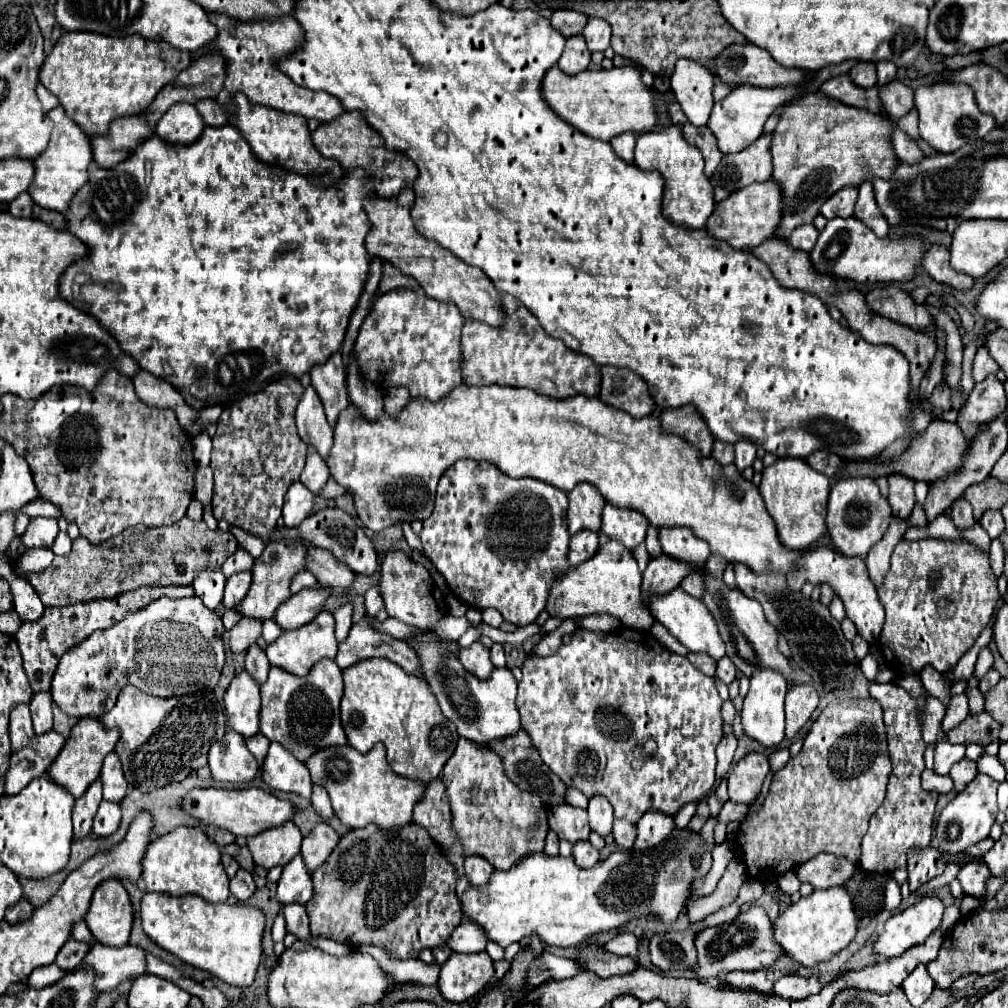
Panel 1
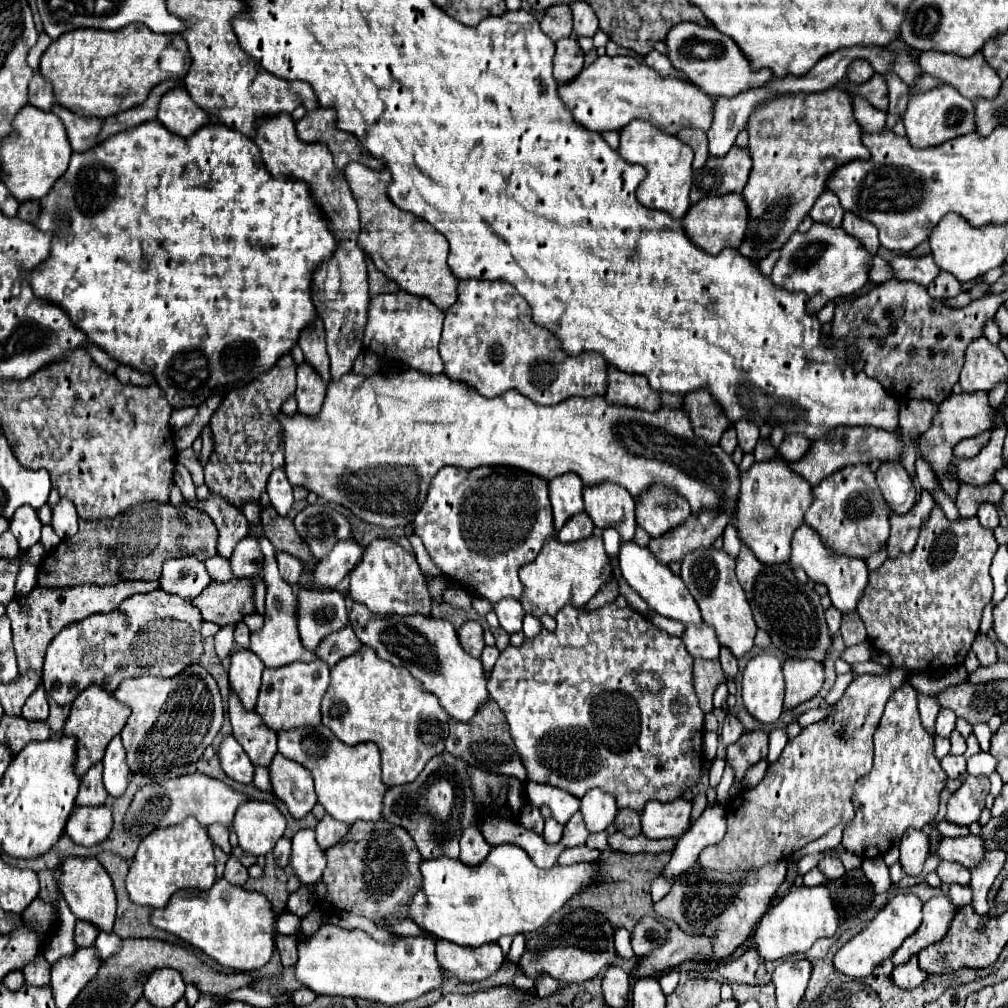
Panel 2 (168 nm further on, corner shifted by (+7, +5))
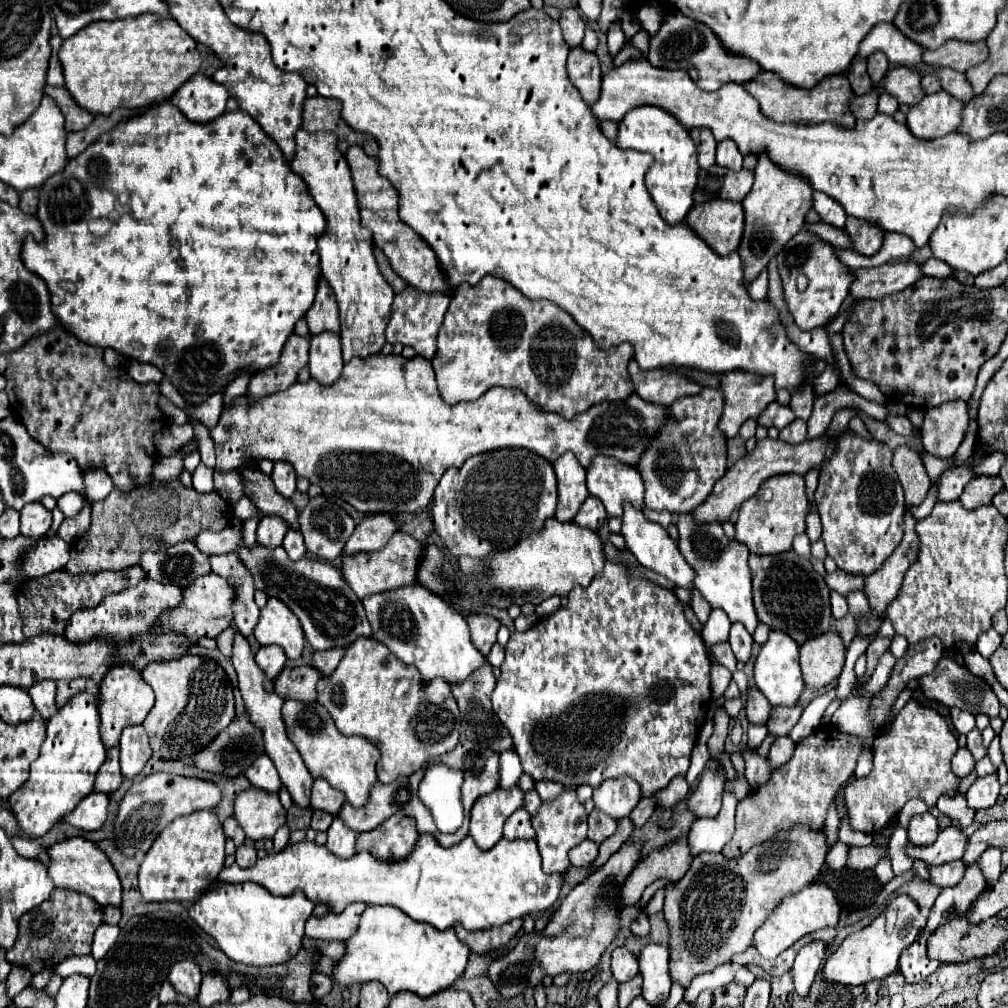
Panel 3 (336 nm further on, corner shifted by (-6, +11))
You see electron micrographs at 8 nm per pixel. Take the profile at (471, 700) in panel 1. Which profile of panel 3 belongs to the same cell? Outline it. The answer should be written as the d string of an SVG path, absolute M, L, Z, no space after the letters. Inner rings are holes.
M407 585L383 591L363 599L373 639L389 647L389 651L407 665L415 665L423 679L443 677L445 681L463 681L485 663L485 657L473 647L465 619L447 603L421 585Z

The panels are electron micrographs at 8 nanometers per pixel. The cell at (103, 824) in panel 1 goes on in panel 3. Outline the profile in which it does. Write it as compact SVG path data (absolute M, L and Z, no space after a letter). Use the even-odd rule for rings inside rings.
M93 791L85 799L81 799L75 811L69 811L63 817L63 821L83 831L95 831L107 821L107 805L109 805L109 797L105 793Z

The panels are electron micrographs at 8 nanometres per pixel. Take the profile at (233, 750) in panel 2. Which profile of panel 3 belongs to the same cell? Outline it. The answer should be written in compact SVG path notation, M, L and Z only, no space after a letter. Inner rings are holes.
M261 755L255 759L255 763L247 769L245 777L251 781L253 787L263 789L267 793L279 793L281 789L281 779L279 773L273 765L273 761L267 755Z

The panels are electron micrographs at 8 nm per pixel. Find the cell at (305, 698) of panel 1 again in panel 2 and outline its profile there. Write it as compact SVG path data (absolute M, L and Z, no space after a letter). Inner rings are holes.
M322 661L292 663L278 669L266 669L262 673L256 713L262 717L264 725L274 733L298 729L302 725L320 725L322 721L320 707L328 683L330 683L330 667L322 665Z

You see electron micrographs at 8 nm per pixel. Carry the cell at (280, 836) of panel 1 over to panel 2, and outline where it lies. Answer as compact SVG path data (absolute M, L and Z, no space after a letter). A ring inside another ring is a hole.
M248 801L238 809L232 827L238 833L240 847L250 855L260 857L270 853L284 835L286 817L274 803Z

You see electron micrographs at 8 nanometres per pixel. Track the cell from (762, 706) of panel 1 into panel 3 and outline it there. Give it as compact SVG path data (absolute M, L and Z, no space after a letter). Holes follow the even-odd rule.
M771 631L767 643L761 645L761 651L755 659L755 683L763 691L763 695L769 699L771 705L795 705L805 683L801 677L799 667L799 645L785 635L783 631Z

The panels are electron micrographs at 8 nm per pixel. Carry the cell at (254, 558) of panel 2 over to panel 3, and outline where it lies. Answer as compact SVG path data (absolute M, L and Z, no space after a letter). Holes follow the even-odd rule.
M263 515L259 521L259 527L257 527L257 543L265 545L265 547L277 547L283 543L287 529L289 529L289 525L281 517Z

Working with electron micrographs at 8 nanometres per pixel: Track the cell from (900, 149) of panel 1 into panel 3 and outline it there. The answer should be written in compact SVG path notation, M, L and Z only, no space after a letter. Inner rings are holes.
M855 55L855 59L851 61L851 67L847 71L847 77L851 81L851 89L855 95L863 95L867 91L871 91L871 79L865 67L865 59L859 59L859 55Z

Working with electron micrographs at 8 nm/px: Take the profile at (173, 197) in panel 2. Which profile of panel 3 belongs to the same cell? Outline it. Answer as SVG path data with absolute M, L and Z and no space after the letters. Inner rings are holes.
M169 101L153 105L127 119L127 123L119 123L119 127L103 133L95 143L91 143L91 147L73 157L59 175L47 179L39 193L35 217L43 223L47 239L43 239L43 243L35 243L35 239L27 237L27 243L23 243L23 263L27 263L27 269L35 271L35 275L47 283L47 289L51 291L51 311L59 319L59 325L67 327L67 331L77 339L83 339L83 343L103 349L111 347L125 357L159 367L177 391L193 403L203 403L213 393L229 385L237 375L253 375L255 371L277 363L295 323L305 317L307 307L313 303L319 277L317 239L327 225L305 181L291 171L291 165L279 151L279 145L247 113L223 113L213 123L201 125L189 121ZM93 219L107 219L109 229L105 233L93 233L91 225L87 225ZM177 241L181 243L179 249L175 247Z

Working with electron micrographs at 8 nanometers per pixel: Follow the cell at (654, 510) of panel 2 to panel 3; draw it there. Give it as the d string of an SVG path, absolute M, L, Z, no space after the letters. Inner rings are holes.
M703 389L699 395L685 395L667 407L671 411L671 423L655 435L647 451L643 451L643 459L635 465L643 477L647 509L689 513L709 497L715 481L725 475L727 437L719 431L723 403L723 391Z

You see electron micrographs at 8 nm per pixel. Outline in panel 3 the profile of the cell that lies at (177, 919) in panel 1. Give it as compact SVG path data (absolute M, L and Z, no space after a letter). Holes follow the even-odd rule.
M245 881L245 883L221 883L209 889L201 899L189 909L191 919L213 939L217 939L219 949L235 963L265 967L279 965L299 953L301 941L305 937L305 923L311 917L315 903L311 903L303 891L295 895L277 897L265 887Z

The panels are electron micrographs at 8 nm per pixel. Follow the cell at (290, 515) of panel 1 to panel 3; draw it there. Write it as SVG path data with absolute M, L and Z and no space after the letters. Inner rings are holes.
M277 461L273 465L273 473L271 473L271 479L277 487L277 491L283 495L283 497L291 497L295 493L295 481L297 481L297 475L293 471L293 467L287 463L287 461Z

